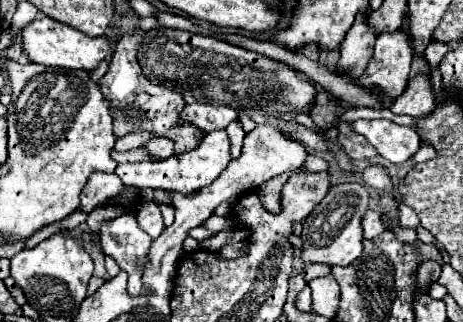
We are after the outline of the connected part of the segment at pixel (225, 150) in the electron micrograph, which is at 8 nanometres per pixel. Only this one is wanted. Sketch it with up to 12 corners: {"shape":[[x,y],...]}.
{"shape":[[226,130],[182,156],[118,164],[126,186],[192,194],[230,162]]}

